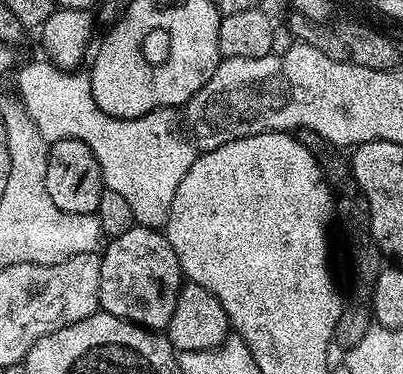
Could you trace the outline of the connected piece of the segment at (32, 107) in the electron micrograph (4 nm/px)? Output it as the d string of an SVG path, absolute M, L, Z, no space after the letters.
M43 60L26 66L16 81L17 87L20 88L20 102L34 121L34 127L49 143L64 139L78 139L86 143L86 147L94 151L98 167L102 167L104 188L118 191L118 195L126 199L130 211L134 211L136 224L145 225L148 229L163 230L168 224L170 203L174 203L174 191L178 191L178 183L186 179L186 171L190 171L198 156L195 144L185 134L185 138L180 134L180 129L176 126L176 117L172 114L175 112L171 108L161 107L141 117L111 117L102 112L98 103L94 103L92 83L87 72L60 69L52 64L51 60Z

